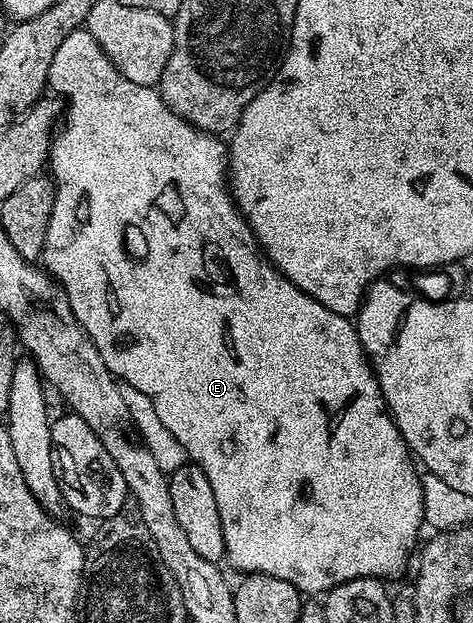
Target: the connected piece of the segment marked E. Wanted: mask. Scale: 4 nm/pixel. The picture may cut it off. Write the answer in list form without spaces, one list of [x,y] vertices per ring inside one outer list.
[[[87,29],[70,33],[70,37],[66,37],[66,41],[62,41],[62,45],[58,45],[58,53],[54,53],[54,61],[50,61],[48,87],[51,90],[56,90],[57,92],[53,92],[57,96],[65,97],[64,95],[68,95],[68,103],[66,99],[66,114],[62,119],[63,126],[55,132],[50,144],[50,171],[52,167],[50,175],[56,185],[56,196],[54,197],[54,209],[50,213],[50,229],[46,229],[46,245],[42,256],[43,266],[66,293],[74,317],[82,325],[82,329],[90,337],[90,341],[94,341],[106,369],[110,369],[110,373],[121,384],[134,385],[134,389],[142,389],[142,393],[146,393],[146,397],[152,399],[154,410],[157,411],[159,419],[165,423],[166,429],[170,429],[170,433],[174,433],[174,437],[178,437],[178,445],[182,445],[182,449],[186,449],[189,460],[200,464],[200,468],[206,473],[206,478],[210,481],[210,489],[214,489],[214,501],[218,501],[218,517],[222,517],[222,537],[226,541],[224,554],[227,562],[232,562],[240,570],[240,573],[259,573],[270,577],[282,577],[282,581],[290,581],[290,585],[297,587],[305,596],[317,595],[317,597],[333,591],[338,585],[342,585],[346,581],[354,581],[355,579],[389,581],[388,579],[394,578],[395,575],[402,574],[408,567],[408,558],[411,557],[412,550],[414,550],[413,555],[417,550],[416,538],[420,535],[420,527],[425,526],[422,485],[420,484],[421,472],[414,462],[412,452],[408,450],[398,425],[392,419],[392,414],[388,412],[384,394],[378,385],[376,375],[372,371],[372,362],[368,360],[368,355],[364,352],[364,346],[356,332],[355,322],[349,316],[339,315],[326,309],[326,305],[314,301],[302,289],[298,289],[298,285],[294,285],[280,271],[277,271],[274,264],[260,250],[260,245],[256,242],[250,225],[244,219],[244,215],[236,208],[236,201],[232,197],[228,176],[229,152],[226,150],[225,140],[221,136],[213,135],[210,131],[198,129],[193,123],[188,123],[182,117],[178,117],[178,113],[174,113],[164,104],[156,87],[134,85],[134,81],[127,79],[108,60],[106,53],[98,45],[98,41],[94,41],[94,37]]]

